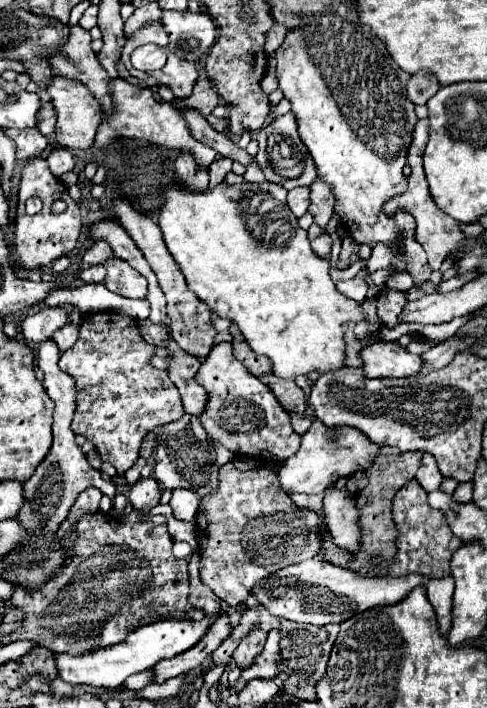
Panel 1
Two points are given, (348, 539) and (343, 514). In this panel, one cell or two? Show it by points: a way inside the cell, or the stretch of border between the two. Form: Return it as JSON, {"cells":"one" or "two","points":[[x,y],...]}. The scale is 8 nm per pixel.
{"cells":"one","points":[[348,525]]}

